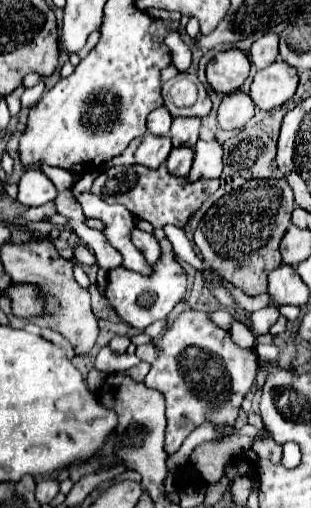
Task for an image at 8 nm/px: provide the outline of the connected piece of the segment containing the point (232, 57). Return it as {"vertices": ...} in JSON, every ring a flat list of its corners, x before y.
{"vertices":[[241,49,219,51,207,65,207,81,217,93,237,91,249,77,249,57]]}

